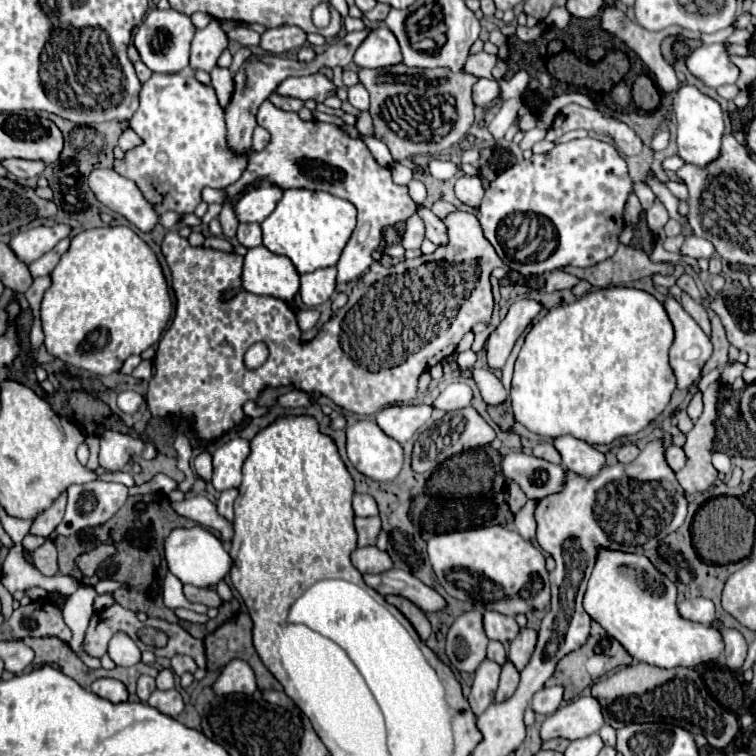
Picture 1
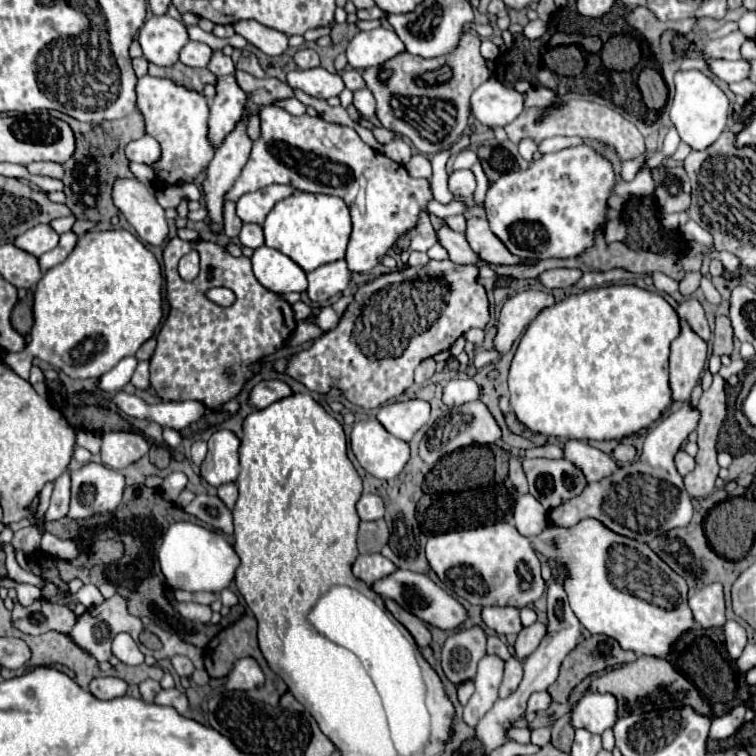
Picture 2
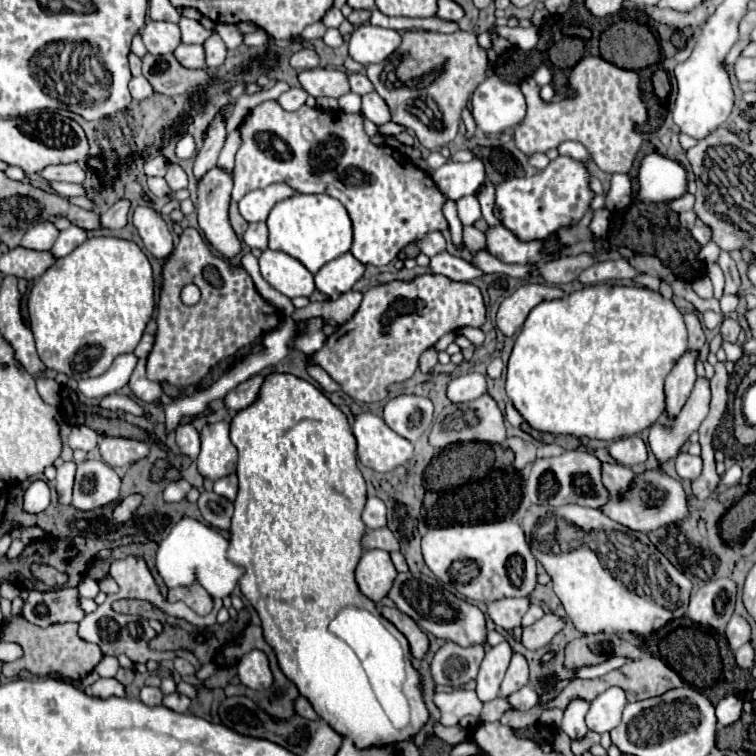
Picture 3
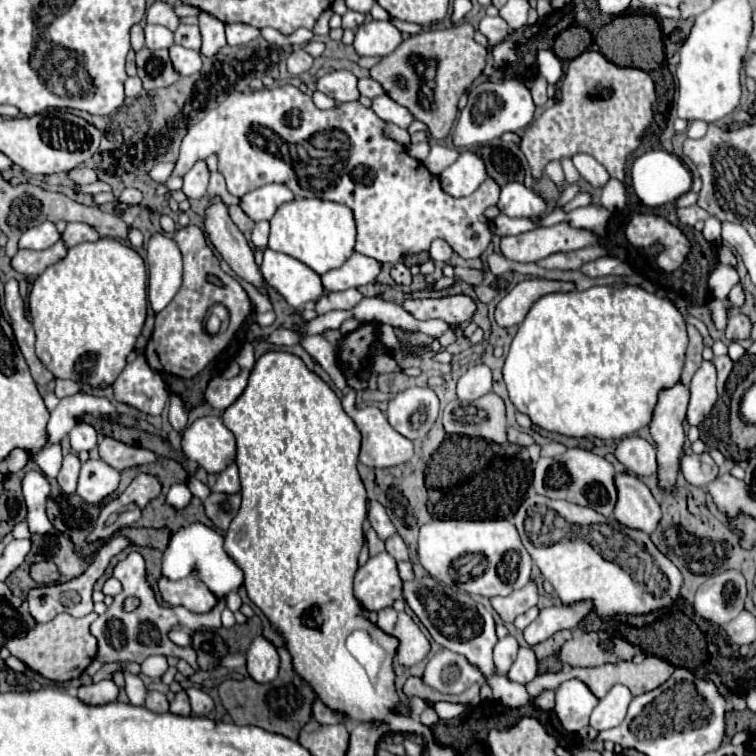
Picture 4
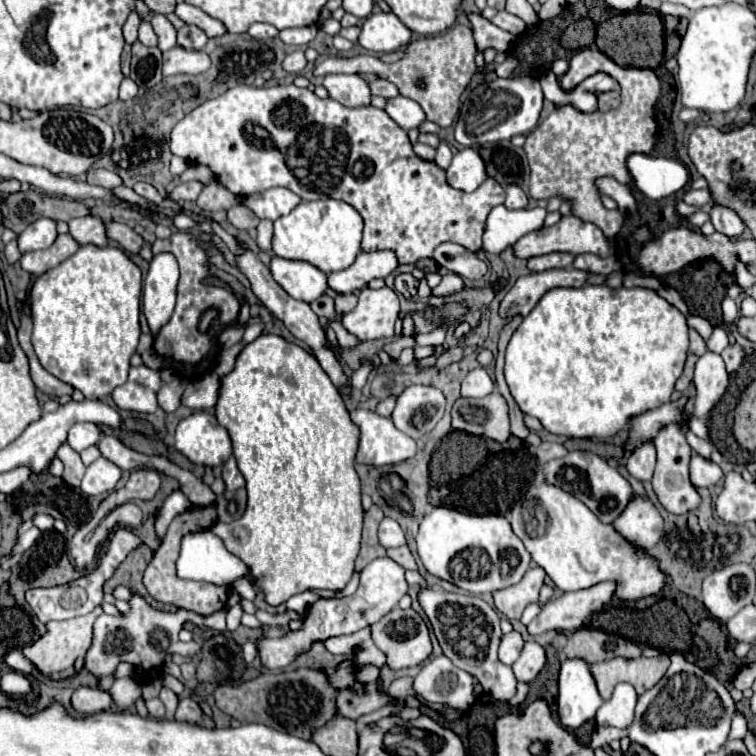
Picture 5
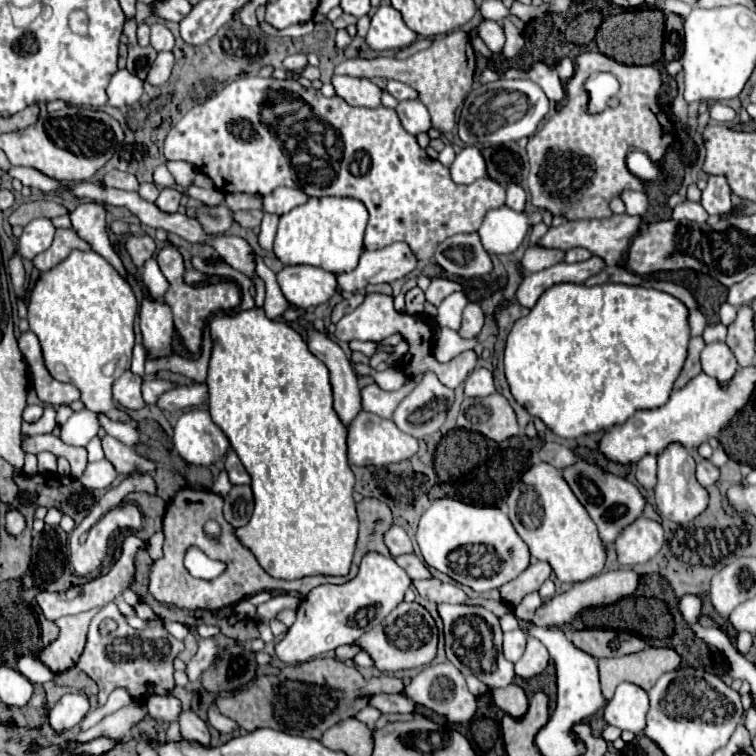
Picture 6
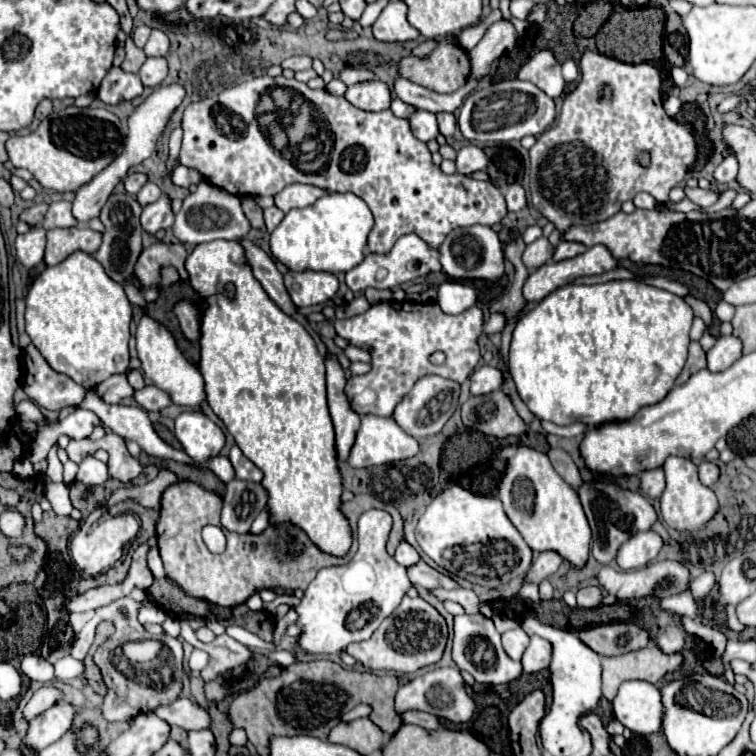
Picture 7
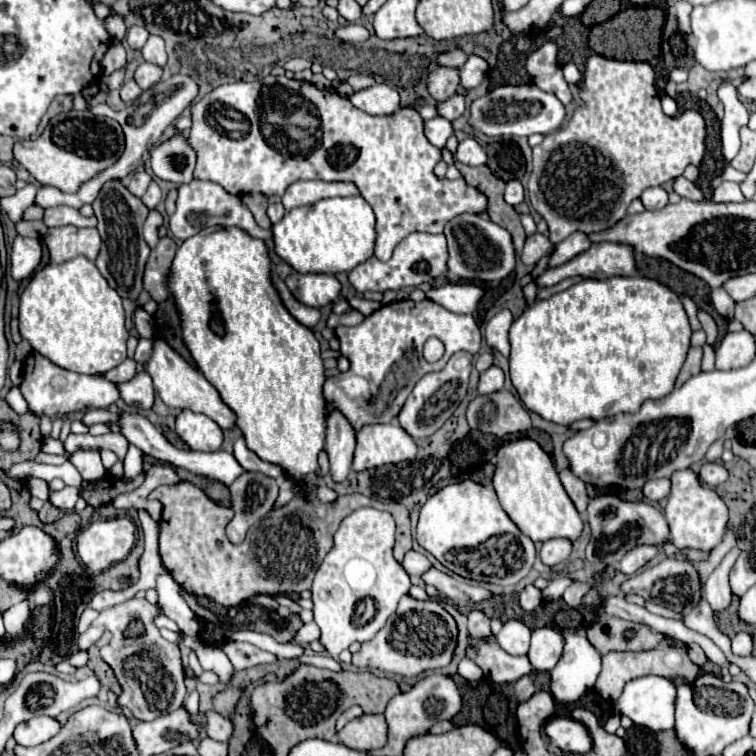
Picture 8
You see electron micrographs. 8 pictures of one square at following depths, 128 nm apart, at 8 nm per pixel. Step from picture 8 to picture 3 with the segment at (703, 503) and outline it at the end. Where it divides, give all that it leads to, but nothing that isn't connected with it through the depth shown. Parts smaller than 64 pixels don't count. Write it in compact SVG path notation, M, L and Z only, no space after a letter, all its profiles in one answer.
M686 352L666 378L666 386L664 386L666 414L672 418L682 410L682 406L686 404L686 400L694 388L694 382L696 382L694 362L696 362L696 358L698 358L696 352Z

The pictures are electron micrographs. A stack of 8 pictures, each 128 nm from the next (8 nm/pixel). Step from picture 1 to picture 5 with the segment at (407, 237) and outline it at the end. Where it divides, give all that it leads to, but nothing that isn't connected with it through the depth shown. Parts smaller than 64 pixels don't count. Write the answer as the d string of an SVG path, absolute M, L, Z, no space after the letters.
M442 242L434 250L432 258L438 262L438 266L468 280L480 280L488 272L486 262L480 260L476 252L470 252L468 248L456 242Z

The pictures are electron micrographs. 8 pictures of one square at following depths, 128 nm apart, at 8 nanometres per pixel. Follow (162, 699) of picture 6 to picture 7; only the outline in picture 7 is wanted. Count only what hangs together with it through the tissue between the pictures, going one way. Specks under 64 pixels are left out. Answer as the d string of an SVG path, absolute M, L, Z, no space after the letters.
M178 698L174 704L158 708L156 714L162 720L168 720L168 724L182 726L186 730L208 730L212 724L208 710L188 698Z

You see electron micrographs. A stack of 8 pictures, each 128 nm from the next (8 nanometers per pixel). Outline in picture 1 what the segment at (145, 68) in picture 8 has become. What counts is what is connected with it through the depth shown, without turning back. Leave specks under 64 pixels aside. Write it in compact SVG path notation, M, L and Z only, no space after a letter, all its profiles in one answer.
M212 20L206 28L198 30L192 40L190 68L210 72L216 66L216 60L226 46L228 46L226 32L220 28L218 20Z

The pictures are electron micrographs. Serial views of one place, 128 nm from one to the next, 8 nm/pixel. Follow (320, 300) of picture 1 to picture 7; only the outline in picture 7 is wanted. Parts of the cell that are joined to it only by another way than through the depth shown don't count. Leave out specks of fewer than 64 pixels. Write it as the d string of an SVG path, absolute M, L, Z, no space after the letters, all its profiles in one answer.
M406 234L394 244L394 248L388 254L372 254L372 252L366 254L366 258L356 268L346 272L346 284L352 292L364 292L366 288L394 288L412 282L416 278L428 276L430 272L442 270L438 258L440 258L438 248L432 248L416 234Z

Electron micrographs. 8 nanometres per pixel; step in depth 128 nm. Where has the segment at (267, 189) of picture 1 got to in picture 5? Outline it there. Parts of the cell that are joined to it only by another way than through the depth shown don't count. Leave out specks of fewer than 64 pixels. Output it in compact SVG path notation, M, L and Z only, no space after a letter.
M270 188L268 192L242 198L242 204L248 206L258 218L268 218L268 220L276 220L288 214L300 202L302 198L288 188Z

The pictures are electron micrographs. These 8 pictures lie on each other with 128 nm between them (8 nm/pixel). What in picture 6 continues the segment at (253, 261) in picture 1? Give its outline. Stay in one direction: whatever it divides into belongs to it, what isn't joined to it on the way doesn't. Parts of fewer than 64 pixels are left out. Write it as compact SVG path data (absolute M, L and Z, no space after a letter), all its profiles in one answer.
M286 266L278 272L286 300L298 308L320 306L336 292L336 276L316 266Z

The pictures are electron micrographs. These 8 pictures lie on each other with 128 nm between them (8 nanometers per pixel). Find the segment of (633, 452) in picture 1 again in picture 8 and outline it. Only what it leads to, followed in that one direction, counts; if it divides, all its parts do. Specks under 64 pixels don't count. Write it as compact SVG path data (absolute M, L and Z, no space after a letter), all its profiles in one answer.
M660 478L660 480L650 480L644 486L644 498L650 502L660 502L662 498L666 498L670 494L670 480L668 478Z

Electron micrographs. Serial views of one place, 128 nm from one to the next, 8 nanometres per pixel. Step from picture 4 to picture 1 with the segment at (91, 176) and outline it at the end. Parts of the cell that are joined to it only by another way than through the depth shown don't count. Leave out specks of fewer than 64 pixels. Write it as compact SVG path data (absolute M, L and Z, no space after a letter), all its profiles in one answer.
M12 158L12 160L4 160L2 162L8 172L16 178L36 178L44 172L46 164L44 162L32 162L32 160L20 160L20 158Z

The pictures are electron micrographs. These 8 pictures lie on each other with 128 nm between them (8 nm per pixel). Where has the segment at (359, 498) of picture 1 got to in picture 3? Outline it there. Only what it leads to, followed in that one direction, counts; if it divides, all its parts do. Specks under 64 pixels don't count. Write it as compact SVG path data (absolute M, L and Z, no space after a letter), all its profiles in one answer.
M370 496L366 502L366 508L362 512L362 520L370 530L386 526L386 504L380 498Z

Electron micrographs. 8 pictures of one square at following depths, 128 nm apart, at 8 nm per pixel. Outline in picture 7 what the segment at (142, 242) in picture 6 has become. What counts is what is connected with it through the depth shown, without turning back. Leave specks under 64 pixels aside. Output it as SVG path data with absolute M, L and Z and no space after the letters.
M156 242L140 254L140 260L136 264L136 278L142 288L156 286L160 282L160 270L164 266L174 266L180 274L180 280L186 280L188 274L184 272L184 260L188 252L182 244L166 244Z

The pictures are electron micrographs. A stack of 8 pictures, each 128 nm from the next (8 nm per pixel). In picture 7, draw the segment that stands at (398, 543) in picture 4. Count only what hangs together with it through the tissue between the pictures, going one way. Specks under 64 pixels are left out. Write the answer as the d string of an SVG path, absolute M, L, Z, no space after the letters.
M420 560L420 564L414 564L412 568L408 568L408 576L410 576L410 582L414 586L424 586L428 590L434 590L434 588L446 588L446 590L458 588L456 580L452 580L450 576L430 568L424 560Z

